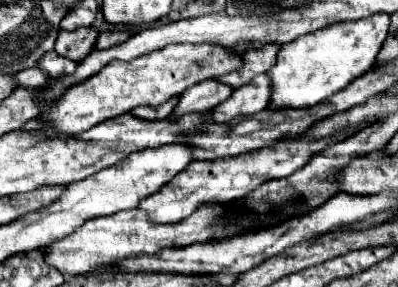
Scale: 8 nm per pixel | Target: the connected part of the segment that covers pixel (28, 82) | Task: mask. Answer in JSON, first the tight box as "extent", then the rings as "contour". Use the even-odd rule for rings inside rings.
{"extent":[16,66,48,88],"contour":[[[32,66],[32,68],[18,72],[16,82],[18,82],[18,86],[34,86],[36,88],[36,86],[42,86],[44,82],[48,82],[48,74],[42,68]]]}

